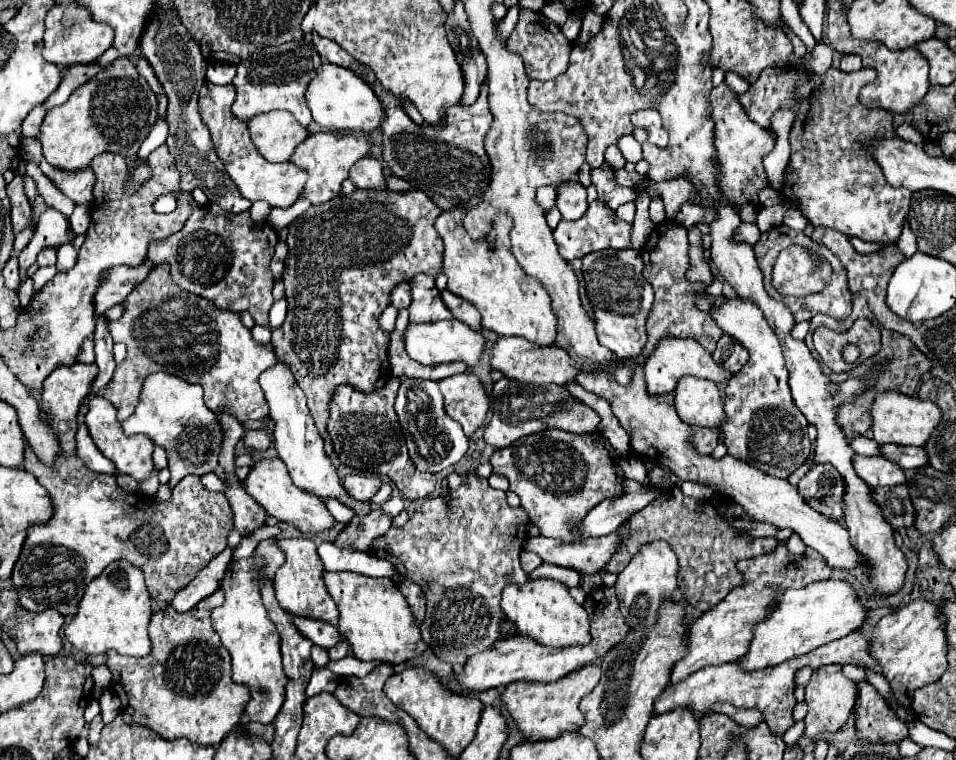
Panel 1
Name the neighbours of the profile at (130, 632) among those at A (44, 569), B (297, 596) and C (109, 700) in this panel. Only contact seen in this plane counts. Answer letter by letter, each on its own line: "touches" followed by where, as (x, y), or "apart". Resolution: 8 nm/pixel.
A: touches (103, 571)
B: apart
C: apart

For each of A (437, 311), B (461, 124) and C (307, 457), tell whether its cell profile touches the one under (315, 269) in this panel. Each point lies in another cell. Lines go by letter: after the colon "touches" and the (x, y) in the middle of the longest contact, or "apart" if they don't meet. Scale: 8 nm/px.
A: touches (424, 273)
B: touches (428, 197)
C: touches (307, 406)

